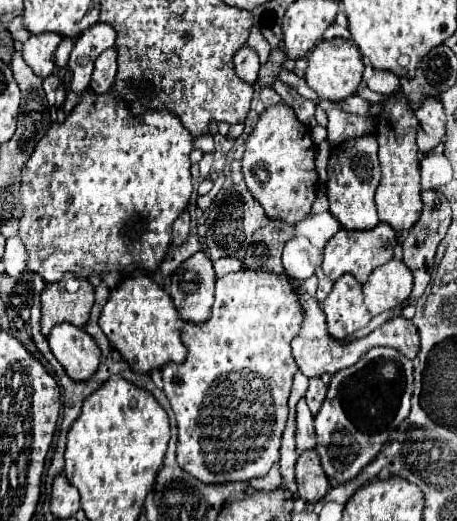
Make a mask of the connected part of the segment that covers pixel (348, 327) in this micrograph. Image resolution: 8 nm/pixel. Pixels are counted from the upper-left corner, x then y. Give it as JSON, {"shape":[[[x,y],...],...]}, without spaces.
{"shape":[[[343,275],[335,281],[331,293],[323,301],[323,311],[327,315],[327,331],[337,341],[363,329],[371,321],[371,313],[363,303],[361,285],[351,275]]]}

